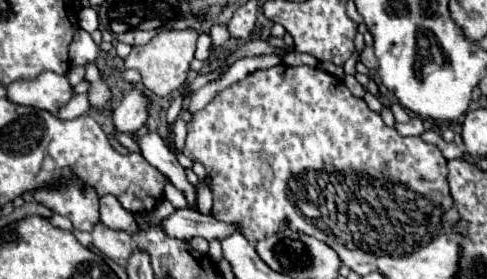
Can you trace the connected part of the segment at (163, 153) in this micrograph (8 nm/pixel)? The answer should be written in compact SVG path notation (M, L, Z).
M147 132L147 134L141 136L141 138L133 136L133 140L135 140L135 144L139 146L143 158L145 158L151 166L155 166L159 172L163 172L163 174L173 182L173 186L183 192L183 196L187 198L189 206L195 204L197 192L195 192L195 188L187 182L185 170L183 170L183 166L177 162L175 154L169 150L167 142L165 142L157 132Z

